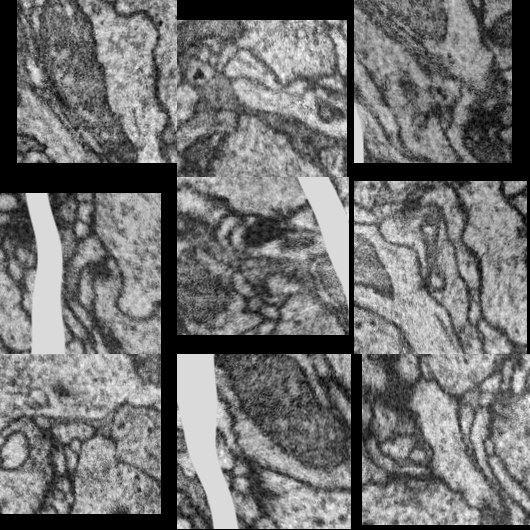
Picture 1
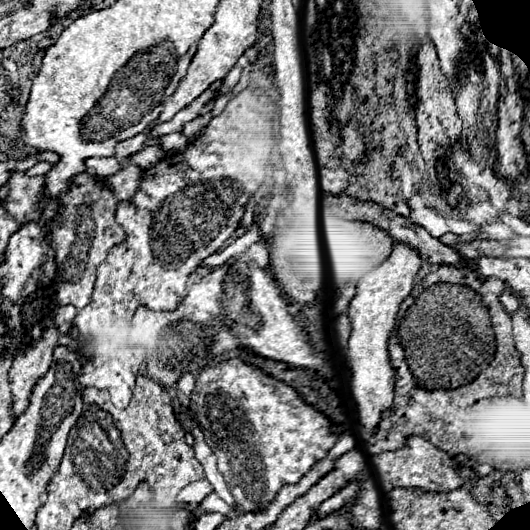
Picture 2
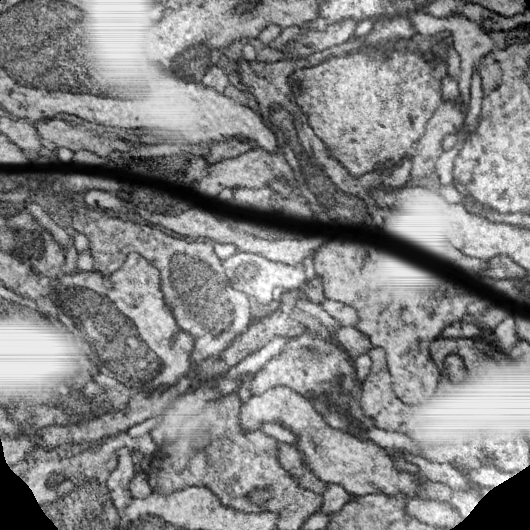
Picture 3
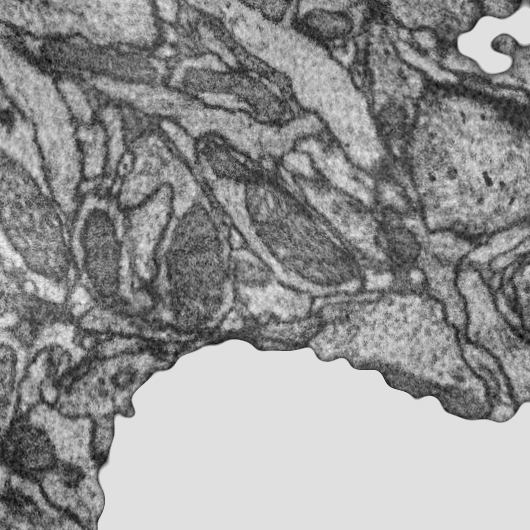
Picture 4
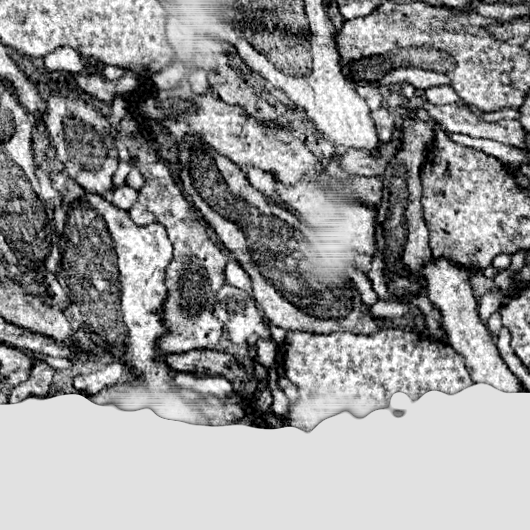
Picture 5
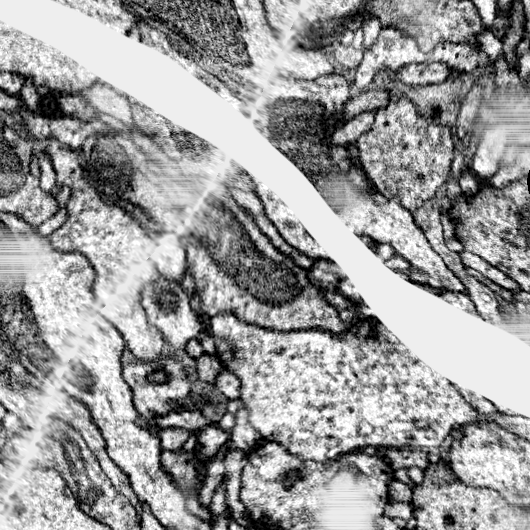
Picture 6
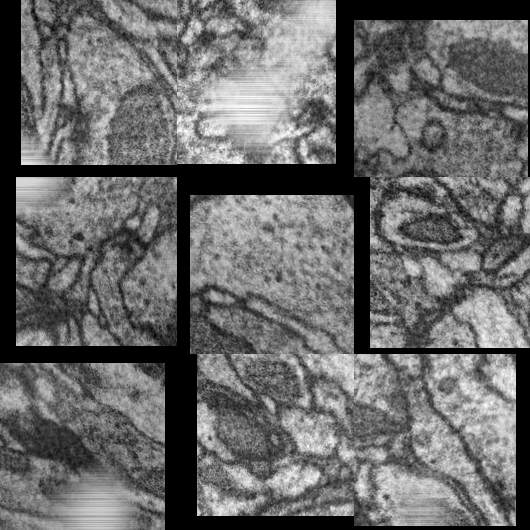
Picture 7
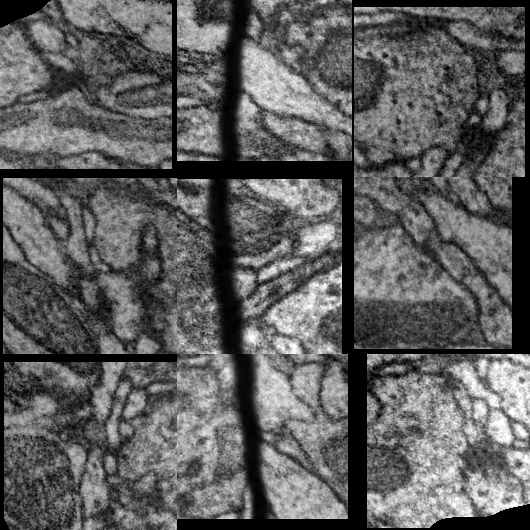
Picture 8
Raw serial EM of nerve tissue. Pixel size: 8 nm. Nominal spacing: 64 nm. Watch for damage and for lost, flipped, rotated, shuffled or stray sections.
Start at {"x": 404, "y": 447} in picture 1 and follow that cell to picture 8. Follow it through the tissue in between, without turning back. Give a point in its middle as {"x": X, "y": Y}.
{"x": 315, "y": 237}

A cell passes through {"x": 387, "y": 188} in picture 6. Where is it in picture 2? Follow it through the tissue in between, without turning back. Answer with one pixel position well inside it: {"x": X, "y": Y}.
{"x": 453, "y": 420}

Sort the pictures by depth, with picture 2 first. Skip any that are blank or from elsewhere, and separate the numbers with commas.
2, 7, 8, 4, 3, 5, 1, 6

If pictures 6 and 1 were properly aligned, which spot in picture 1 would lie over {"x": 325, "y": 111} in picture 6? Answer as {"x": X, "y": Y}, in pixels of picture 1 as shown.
{"x": 506, "y": 102}

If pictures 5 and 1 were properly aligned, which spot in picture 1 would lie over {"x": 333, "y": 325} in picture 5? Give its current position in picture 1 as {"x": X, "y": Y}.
{"x": 327, "y": 477}

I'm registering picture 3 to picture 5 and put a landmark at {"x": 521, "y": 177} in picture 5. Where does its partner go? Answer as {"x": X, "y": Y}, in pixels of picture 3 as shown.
{"x": 383, "y": 58}

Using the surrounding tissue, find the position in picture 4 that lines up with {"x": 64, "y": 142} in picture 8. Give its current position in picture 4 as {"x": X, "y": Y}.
{"x": 137, "y": 99}

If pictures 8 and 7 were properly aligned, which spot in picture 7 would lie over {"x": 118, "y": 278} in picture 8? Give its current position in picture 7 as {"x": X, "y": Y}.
{"x": 71, "y": 86}

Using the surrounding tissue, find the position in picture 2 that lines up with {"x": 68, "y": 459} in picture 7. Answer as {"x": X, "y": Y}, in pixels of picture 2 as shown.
{"x": 333, "y": 36}

